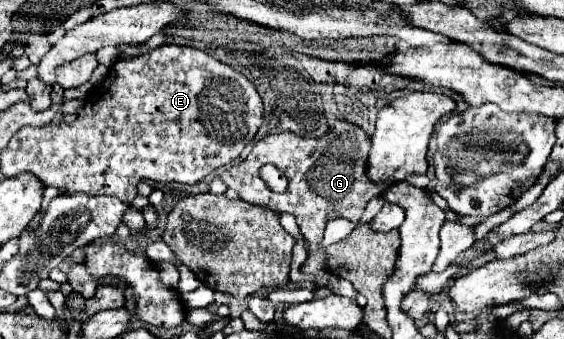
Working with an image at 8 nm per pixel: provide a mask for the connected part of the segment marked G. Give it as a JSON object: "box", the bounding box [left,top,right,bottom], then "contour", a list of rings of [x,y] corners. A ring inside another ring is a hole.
{"box":[220,121,388,275],"contour":[[[338,121],[328,131],[328,135],[320,139],[304,139],[292,131],[268,135],[254,145],[254,149],[248,153],[244,161],[220,173],[220,179],[230,189],[234,189],[240,195],[240,199],[248,203],[260,203],[278,213],[294,215],[310,247],[308,259],[304,261],[304,265],[300,265],[300,273],[322,275],[322,273],[328,273],[326,269],[328,255],[324,253],[322,237],[324,237],[324,225],[330,213],[336,211],[340,217],[352,223],[358,223],[368,201],[374,197],[380,197],[388,189],[388,183],[374,183],[366,179],[368,153],[370,153],[370,135],[366,135],[362,127],[350,121]],[[268,163],[278,167],[288,179],[288,187],[284,193],[272,191],[262,181],[260,169]]]}

